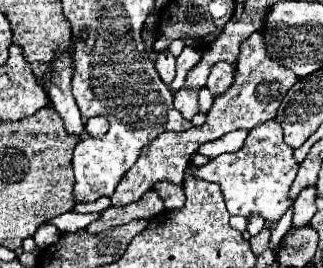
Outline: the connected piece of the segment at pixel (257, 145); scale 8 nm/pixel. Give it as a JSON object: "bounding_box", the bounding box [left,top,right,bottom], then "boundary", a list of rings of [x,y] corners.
{"bounding_box":[189,120,299,224],"boundary":[[[267,120],[253,130],[245,140],[245,146],[233,154],[221,154],[209,160],[205,166],[189,164],[189,172],[207,182],[219,184],[227,210],[231,214],[239,214],[249,218],[251,214],[259,214],[267,224],[275,224],[291,206],[289,186],[295,180],[299,164],[293,160],[293,148],[283,142],[281,126],[275,120]]]}

